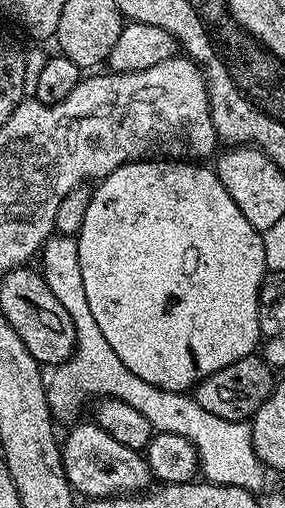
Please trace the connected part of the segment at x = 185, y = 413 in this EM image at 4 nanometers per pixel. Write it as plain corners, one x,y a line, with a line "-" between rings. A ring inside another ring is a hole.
54,234
42,245
41,259
43,258
43,268
41,267
41,275
45,280
49,290
57,301
65,307
69,317
73,320
76,332
76,346
70,359
61,364
56,365
48,375
46,381
46,392
48,394
48,408
52,412
52,416
56,423
67,422
72,423
81,406
86,402
87,398
104,398
127,402
129,406
143,414
149,422
151,422
156,433
173,433
179,434
180,437
187,438
194,446
198,455
198,465
204,479
208,483
233,485
247,489
252,492
263,484
263,478
266,474
264,464
255,454
254,444
251,442
251,432
249,424
246,421
234,421
223,418
216,418
215,414
208,413
202,406
199,406
192,395
188,393
180,393
173,391
165,391
161,387
153,386
149,382
145,382
138,375
131,374
131,370
127,366
123,366
119,356
115,350
111,349
111,344
107,342
107,338
99,330
96,325
95,318
91,318
91,306
88,305
87,294
83,294
83,272
79,265
79,250
76,237
62,236

